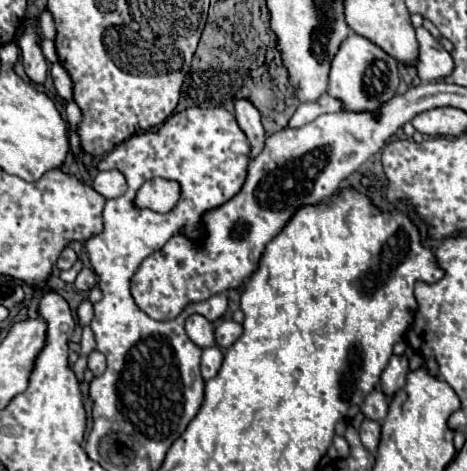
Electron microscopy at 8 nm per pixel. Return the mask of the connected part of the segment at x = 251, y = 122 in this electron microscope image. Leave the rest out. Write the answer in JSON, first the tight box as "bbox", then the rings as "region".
{"bbox":[235,99,265,157],"region":[[[239,99],[239,103],[235,103],[235,117],[239,127],[245,131],[249,145],[251,145],[251,153],[249,157],[257,157],[265,145],[265,129],[261,125],[261,117],[259,111],[247,103],[247,99]]]}

